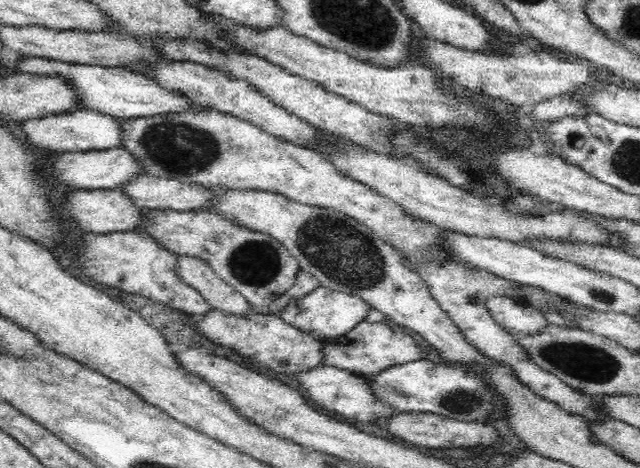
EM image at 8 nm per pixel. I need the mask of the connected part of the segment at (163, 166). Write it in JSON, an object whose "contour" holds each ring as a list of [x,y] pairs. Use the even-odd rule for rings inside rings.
{"contour":[[[217,109],[186,113],[125,119],[123,122],[125,138],[122,147],[136,155],[147,175],[211,187],[271,191],[301,204],[342,212],[362,222],[401,253],[407,266],[427,283],[432,297],[445,310],[467,343],[490,362],[509,367],[517,381],[537,397],[557,404],[565,413],[583,417],[589,424],[616,419],[606,412],[602,401],[583,395],[557,378],[556,374],[533,362],[517,338],[493,319],[486,307],[487,299],[516,296],[528,285],[501,278],[491,270],[475,266],[470,260],[462,260],[448,244],[447,229],[409,214],[394,200],[341,172],[323,153],[281,141],[257,126]]]}

